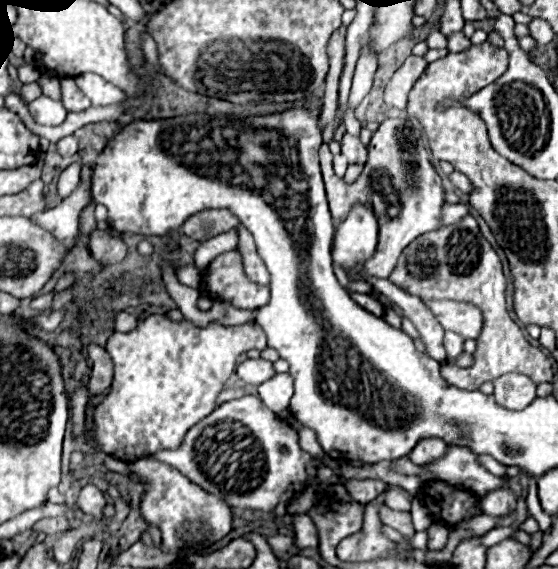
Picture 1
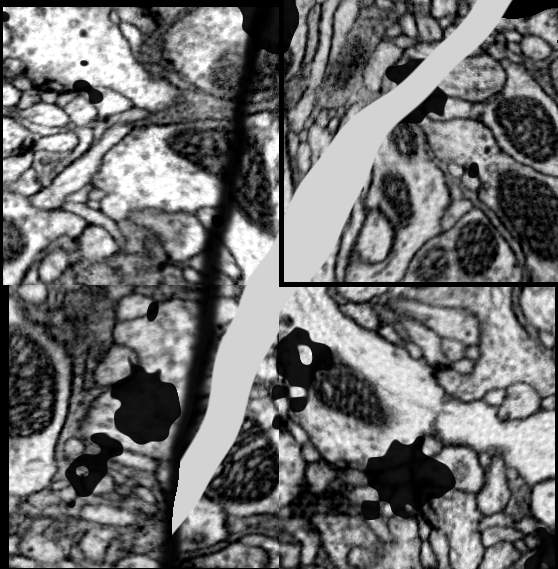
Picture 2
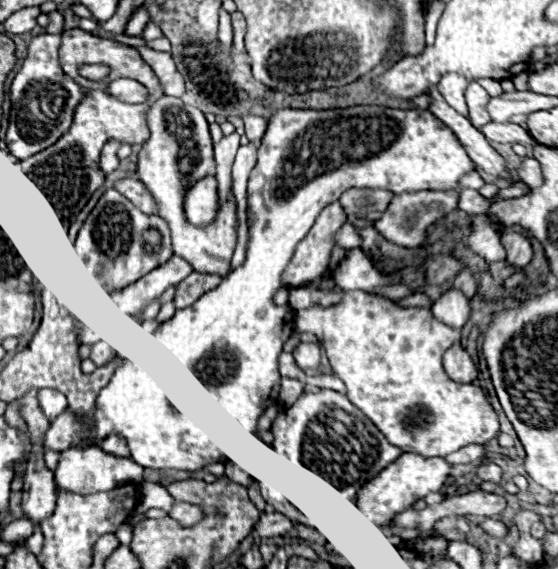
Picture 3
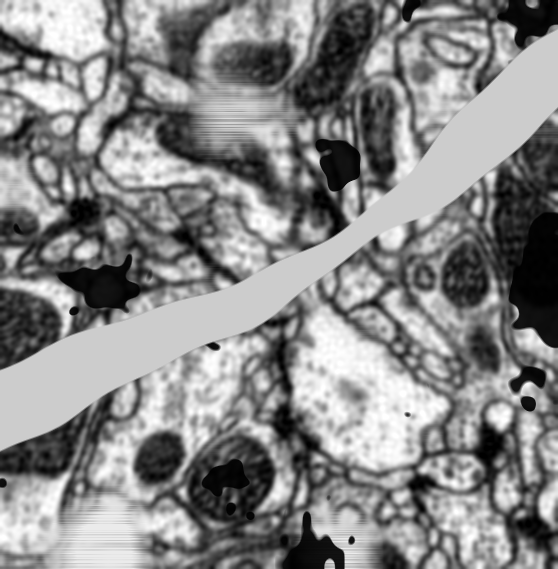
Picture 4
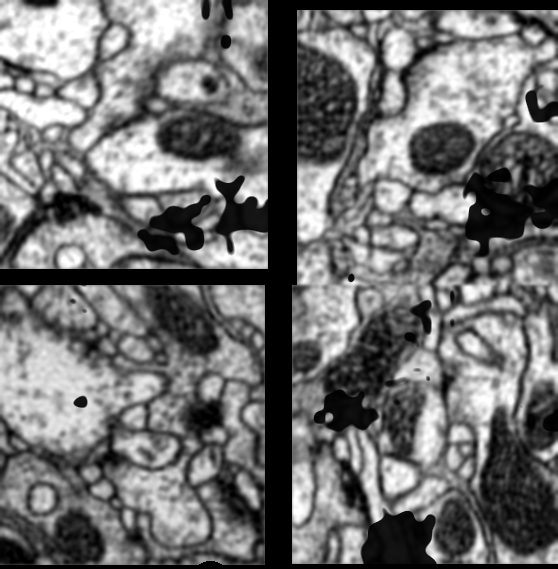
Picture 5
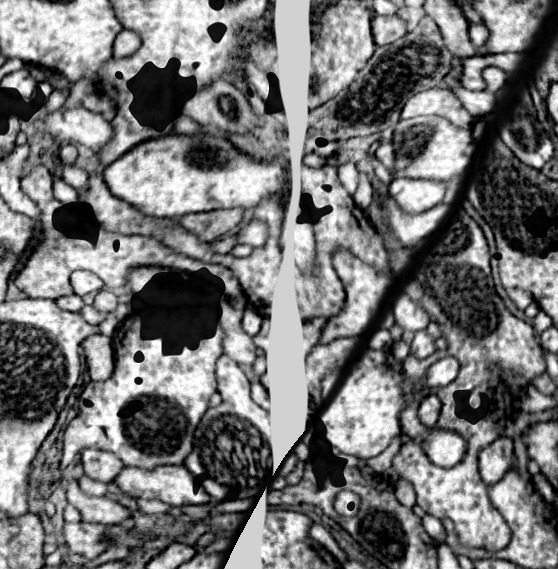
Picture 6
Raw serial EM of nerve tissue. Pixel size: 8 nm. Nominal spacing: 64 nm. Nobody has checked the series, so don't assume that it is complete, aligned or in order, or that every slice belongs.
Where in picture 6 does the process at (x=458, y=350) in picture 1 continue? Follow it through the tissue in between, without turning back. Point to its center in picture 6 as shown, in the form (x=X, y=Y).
(x=422, y=344)

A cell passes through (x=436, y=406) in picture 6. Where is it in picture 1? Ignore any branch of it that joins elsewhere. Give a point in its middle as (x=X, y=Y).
(x=433, y=449)

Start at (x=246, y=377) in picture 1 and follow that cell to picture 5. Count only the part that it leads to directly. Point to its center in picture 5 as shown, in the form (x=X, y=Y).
(x=547, y=78)

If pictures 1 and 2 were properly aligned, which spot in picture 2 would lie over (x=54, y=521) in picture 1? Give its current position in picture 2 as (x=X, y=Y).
(x=50, y=503)

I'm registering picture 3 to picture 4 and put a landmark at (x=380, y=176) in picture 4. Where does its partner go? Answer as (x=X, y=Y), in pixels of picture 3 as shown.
(x=190, y=167)

